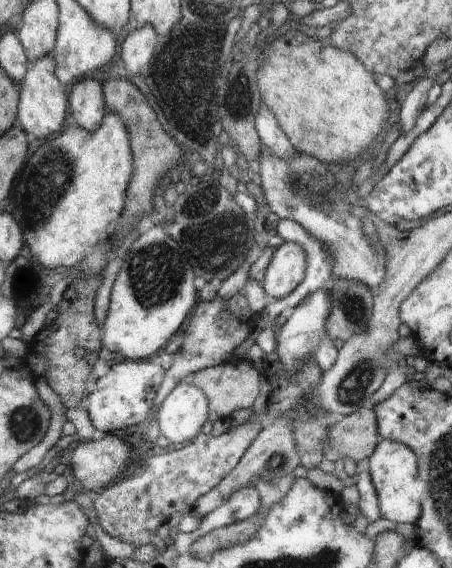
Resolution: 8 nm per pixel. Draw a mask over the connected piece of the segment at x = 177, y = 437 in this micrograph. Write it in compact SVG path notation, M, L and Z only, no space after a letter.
M188 379L179 383L158 408L160 434L171 443L193 441L208 420L207 395Z

